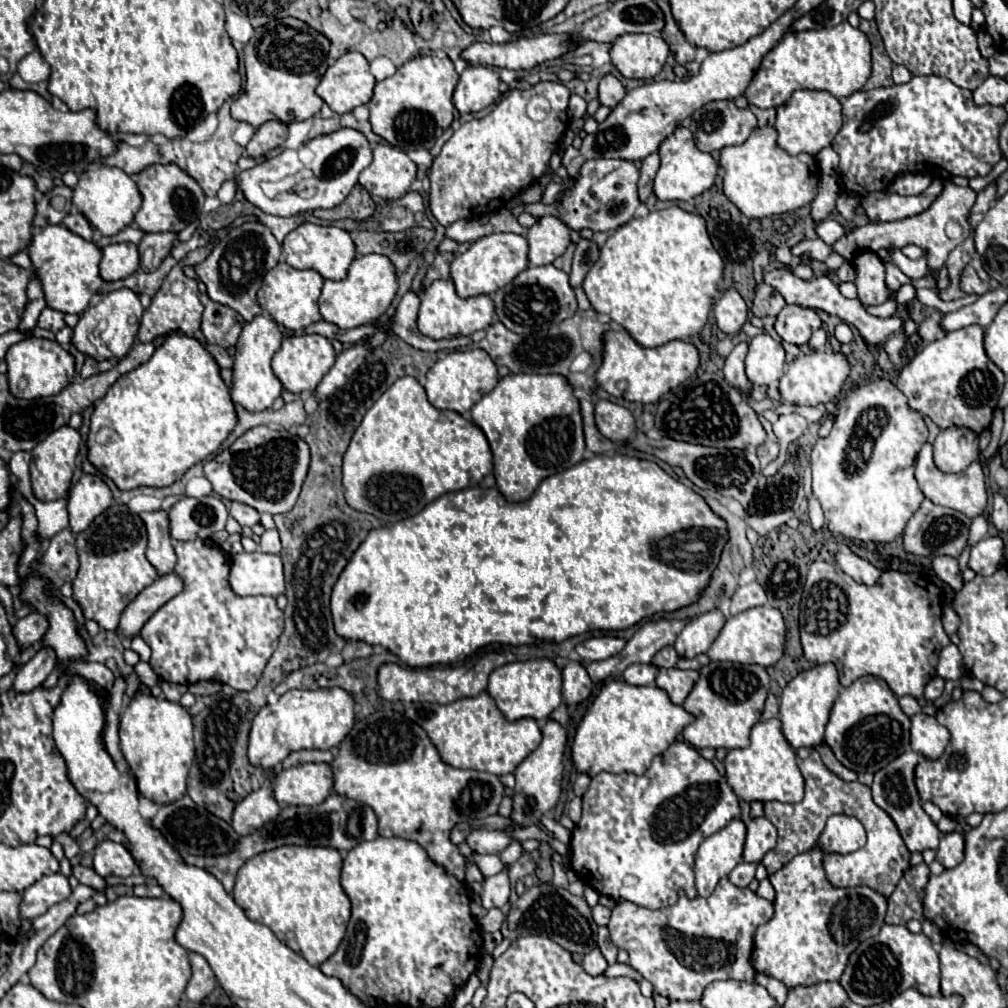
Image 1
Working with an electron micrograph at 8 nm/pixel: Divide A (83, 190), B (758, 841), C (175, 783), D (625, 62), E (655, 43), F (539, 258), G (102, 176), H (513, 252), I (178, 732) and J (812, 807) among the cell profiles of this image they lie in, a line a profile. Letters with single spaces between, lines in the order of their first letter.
A G
B
C I
D E
F
H
J

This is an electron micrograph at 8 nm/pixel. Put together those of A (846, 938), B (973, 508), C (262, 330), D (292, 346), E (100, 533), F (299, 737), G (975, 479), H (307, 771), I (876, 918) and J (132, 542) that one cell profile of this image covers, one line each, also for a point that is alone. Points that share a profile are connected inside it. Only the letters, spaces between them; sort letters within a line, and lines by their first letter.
A I
B G
C
D
E J
F
H

